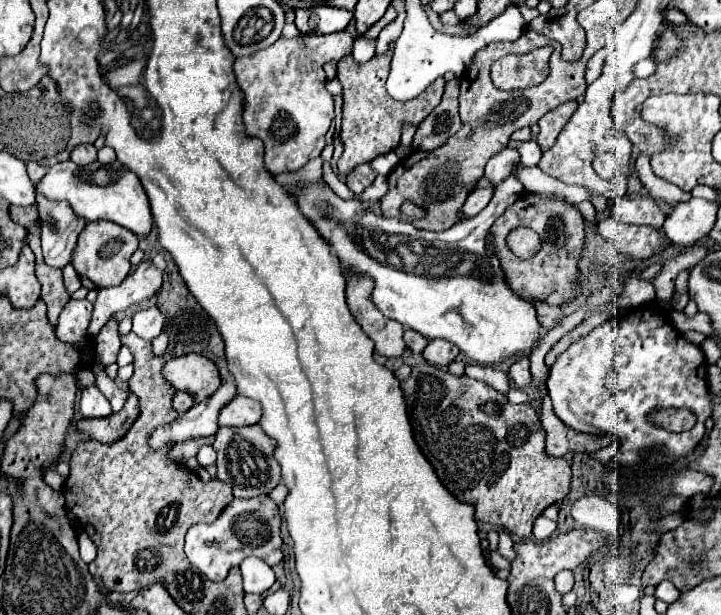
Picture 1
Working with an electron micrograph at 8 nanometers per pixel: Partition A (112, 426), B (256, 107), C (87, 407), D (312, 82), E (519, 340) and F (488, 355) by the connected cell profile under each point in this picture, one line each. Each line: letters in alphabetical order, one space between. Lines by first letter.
A
B D
C
E F

